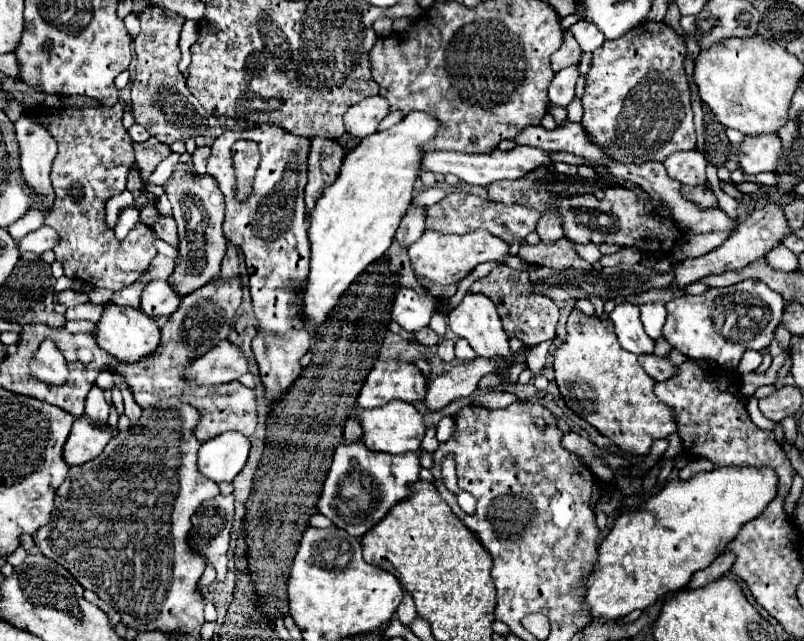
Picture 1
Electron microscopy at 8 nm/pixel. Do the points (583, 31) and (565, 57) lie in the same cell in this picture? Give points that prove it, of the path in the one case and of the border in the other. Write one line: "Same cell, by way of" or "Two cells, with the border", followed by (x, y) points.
Two cells, with the border (569, 28), (571, 30), (571, 33), (574, 35), (574, 38), (576, 38), (576, 40), (578, 41), (578, 44), (582, 47), (583, 53)

